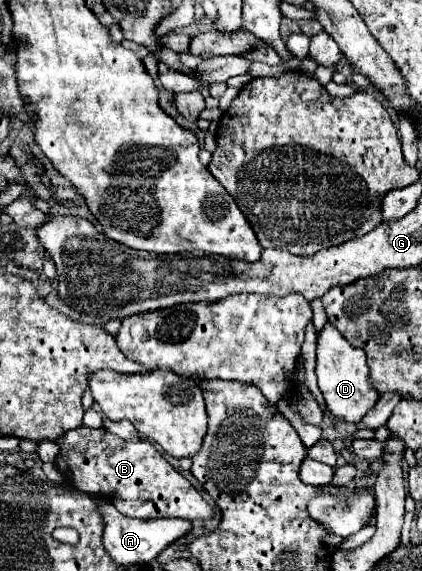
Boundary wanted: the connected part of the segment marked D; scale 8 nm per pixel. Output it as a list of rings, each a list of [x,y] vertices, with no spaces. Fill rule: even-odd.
[[[325,323],[325,327],[317,333],[317,377],[319,377],[319,389],[327,401],[327,409],[343,421],[359,423],[363,415],[377,403],[379,393],[369,385],[369,371],[365,363],[363,349],[355,349],[341,337],[341,333],[331,325]]]

